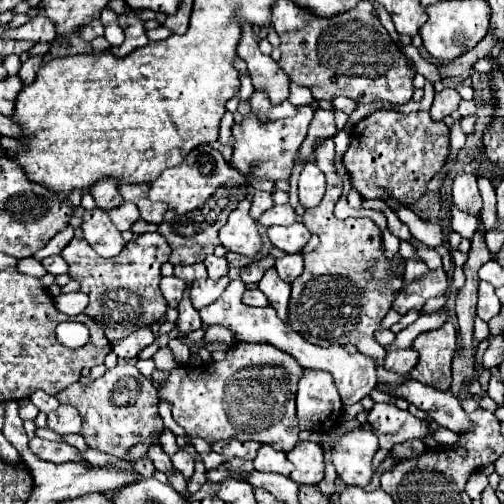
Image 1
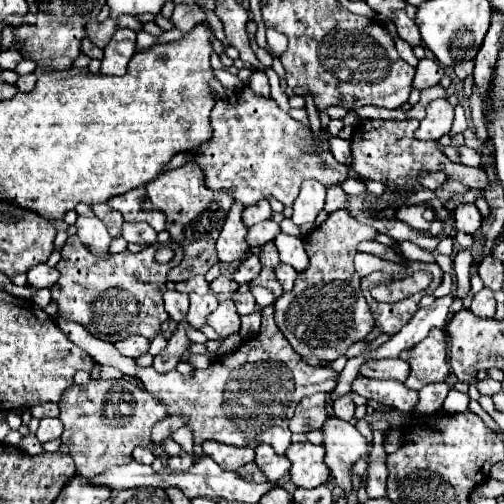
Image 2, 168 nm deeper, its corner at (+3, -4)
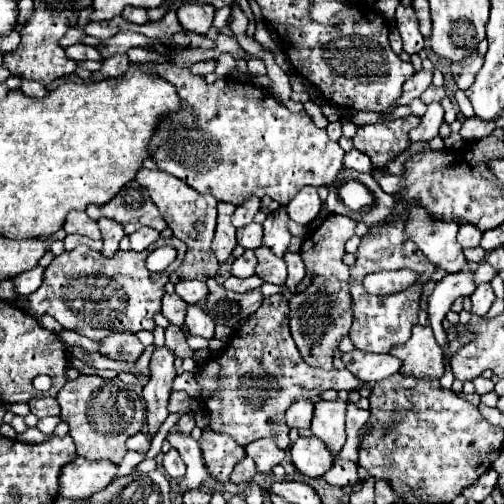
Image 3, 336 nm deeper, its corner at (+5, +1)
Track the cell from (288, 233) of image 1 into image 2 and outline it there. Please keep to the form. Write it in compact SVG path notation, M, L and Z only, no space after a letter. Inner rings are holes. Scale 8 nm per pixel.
M278 233L276 239L274 239L274 243L278 247L278 253L280 253L280 261L282 263L292 265L298 273L302 269L308 269L308 255L304 251L304 245L302 245L302 239L300 237L290 237L290 235Z

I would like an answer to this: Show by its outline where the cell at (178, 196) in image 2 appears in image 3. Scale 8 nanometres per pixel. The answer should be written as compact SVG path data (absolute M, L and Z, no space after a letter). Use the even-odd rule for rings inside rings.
M142 168L136 174L136 180L148 190L152 202L162 212L162 218L166 220L168 228L174 232L176 238L184 240L188 246L186 258L180 264L176 272L170 274L170 282L178 284L180 280L206 280L210 276L216 276L218 272L218 260L210 248L210 242L214 238L216 230L216 216L218 216L218 200L212 194L200 194L194 188L190 188L180 178L162 172L162 170L146 170Z

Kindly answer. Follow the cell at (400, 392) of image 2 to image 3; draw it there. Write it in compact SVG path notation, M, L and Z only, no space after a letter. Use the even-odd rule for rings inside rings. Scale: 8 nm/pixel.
M282 294L264 298L262 306L234 334L234 342L214 356L208 366L198 368L194 380L202 388L198 398L208 414L210 430L224 432L244 446L258 438L272 438L278 448L286 450L290 446L290 428L284 424L284 412L296 400L318 396L330 388L352 392L364 386L346 368L324 370L306 364L290 336L286 316L288 300Z

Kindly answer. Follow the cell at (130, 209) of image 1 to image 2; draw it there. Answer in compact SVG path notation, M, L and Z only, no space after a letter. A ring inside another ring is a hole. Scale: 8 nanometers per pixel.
M124 223L122 237L128 243L138 243L138 245L156 243L156 231L148 223Z

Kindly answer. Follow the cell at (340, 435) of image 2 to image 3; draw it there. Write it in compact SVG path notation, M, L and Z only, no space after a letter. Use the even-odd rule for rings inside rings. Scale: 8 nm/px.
M334 400L334 402L318 402L314 408L312 418L312 434L326 444L330 454L336 458L346 442L346 428L344 428L344 412L346 402Z

